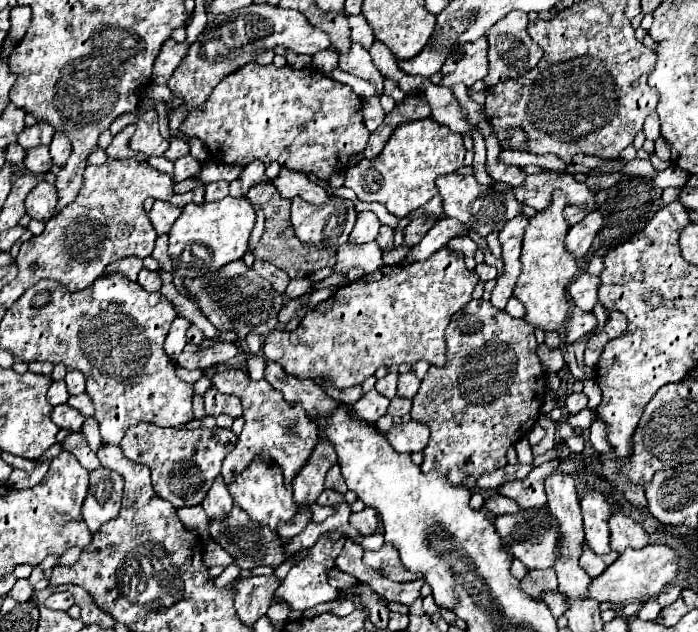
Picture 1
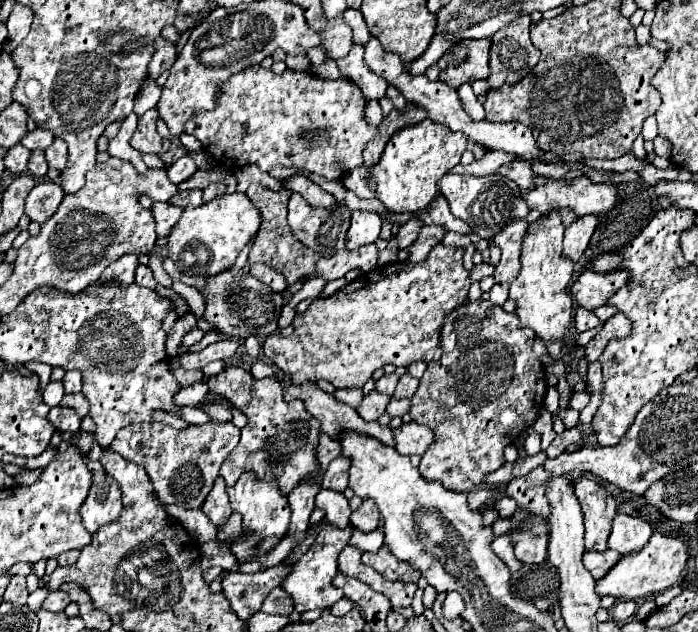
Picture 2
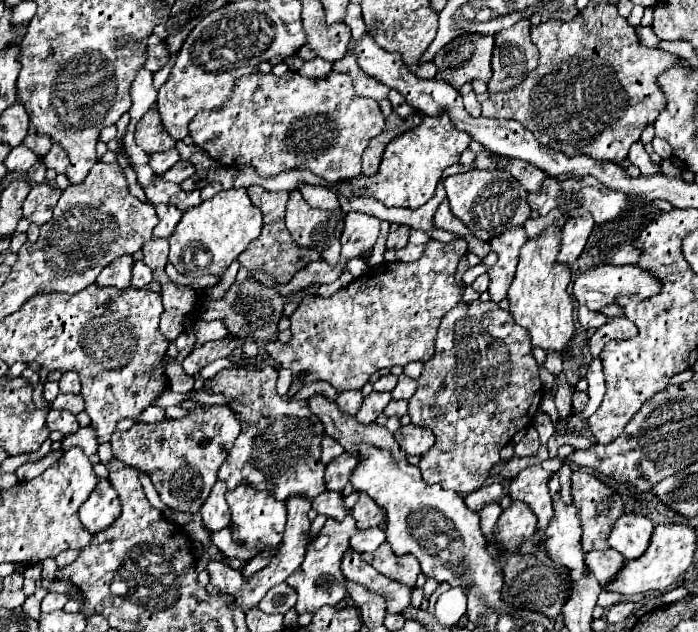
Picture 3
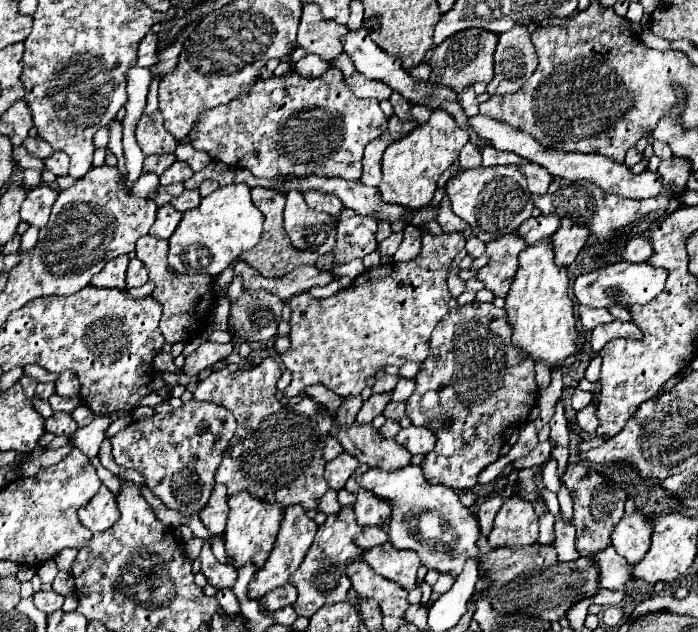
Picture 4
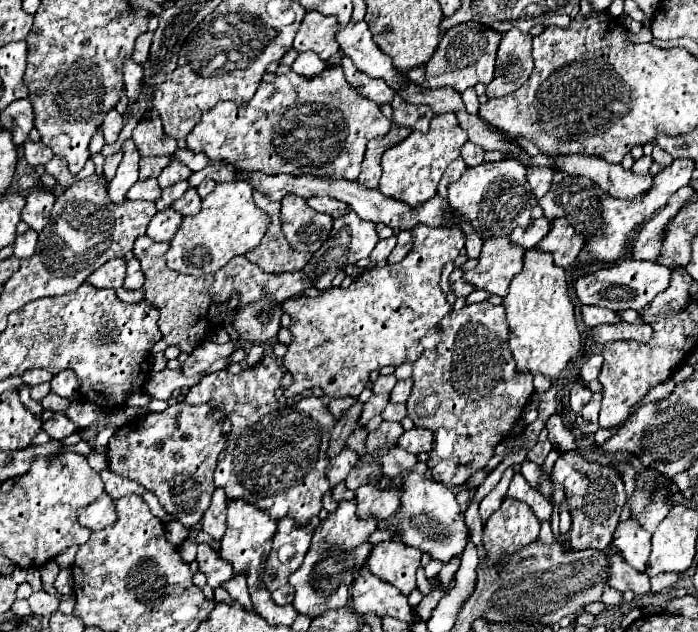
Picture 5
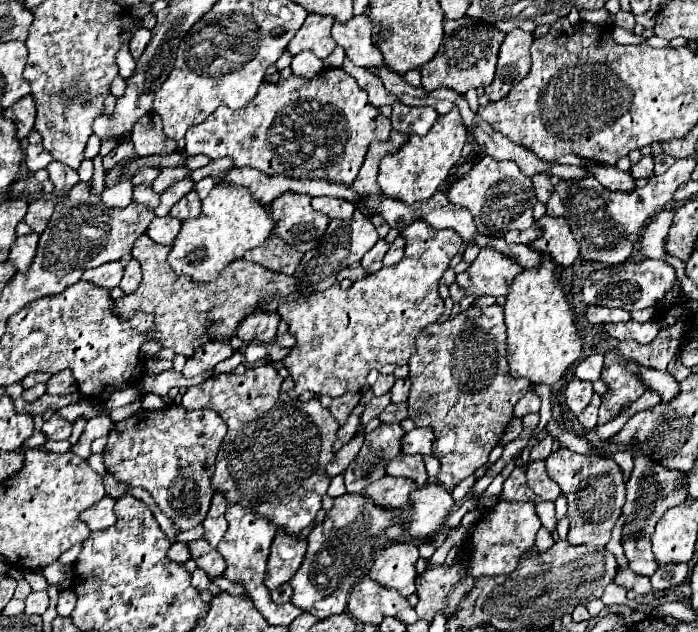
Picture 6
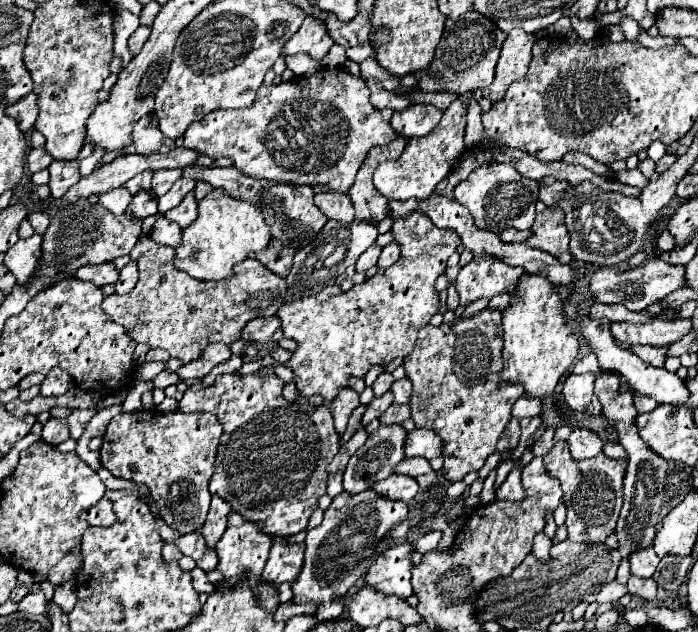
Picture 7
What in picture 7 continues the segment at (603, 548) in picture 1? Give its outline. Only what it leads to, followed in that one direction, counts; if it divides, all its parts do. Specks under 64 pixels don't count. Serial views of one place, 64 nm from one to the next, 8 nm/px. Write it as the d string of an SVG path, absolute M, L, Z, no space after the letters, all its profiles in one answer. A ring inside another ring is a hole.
M556 442L544 458L546 472L560 480L564 502L568 506L568 540L584 544L604 542L616 528L616 520L622 508L622 480L626 472L624 460L612 460L606 454L598 454L590 460L574 460L566 442Z

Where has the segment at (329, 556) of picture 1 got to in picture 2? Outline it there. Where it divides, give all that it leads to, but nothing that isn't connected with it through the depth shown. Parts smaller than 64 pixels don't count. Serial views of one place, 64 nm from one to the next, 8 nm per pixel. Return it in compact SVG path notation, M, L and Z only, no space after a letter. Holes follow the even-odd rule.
M324 526L318 532L312 548L300 558L300 562L296 562L296 566L292 566L290 576L286 576L286 580L280 586L292 598L296 612L302 614L302 612L314 610L314 608L330 608L334 602L338 602L344 596L340 588L332 586L332 576L338 570L336 558L344 550L344 546L348 544L350 534L352 534L352 528L340 530L340 528L334 528L334 526Z

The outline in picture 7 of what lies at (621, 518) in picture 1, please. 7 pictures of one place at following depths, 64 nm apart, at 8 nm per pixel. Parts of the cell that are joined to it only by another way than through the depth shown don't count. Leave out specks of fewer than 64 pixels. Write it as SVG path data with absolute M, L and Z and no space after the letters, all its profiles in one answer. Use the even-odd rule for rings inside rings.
M652 546L650 548L638 548L630 554L630 568L632 568L634 576L652 578L658 564L660 564L660 558Z

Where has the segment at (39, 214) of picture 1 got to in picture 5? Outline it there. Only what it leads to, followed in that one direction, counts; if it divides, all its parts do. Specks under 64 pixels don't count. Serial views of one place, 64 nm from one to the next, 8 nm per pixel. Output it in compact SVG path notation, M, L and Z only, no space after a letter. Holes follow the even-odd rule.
M40 188L28 194L26 206L22 208L22 220L36 232L42 232L42 228L50 220L50 210L54 206L54 192L48 188Z

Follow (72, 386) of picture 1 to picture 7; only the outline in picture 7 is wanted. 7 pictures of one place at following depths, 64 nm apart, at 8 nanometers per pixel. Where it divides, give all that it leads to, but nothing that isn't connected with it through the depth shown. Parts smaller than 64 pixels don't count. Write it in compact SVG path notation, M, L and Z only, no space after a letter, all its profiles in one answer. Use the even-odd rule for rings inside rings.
M52 368L42 382L42 396L62 396L72 388L72 376L62 368Z

